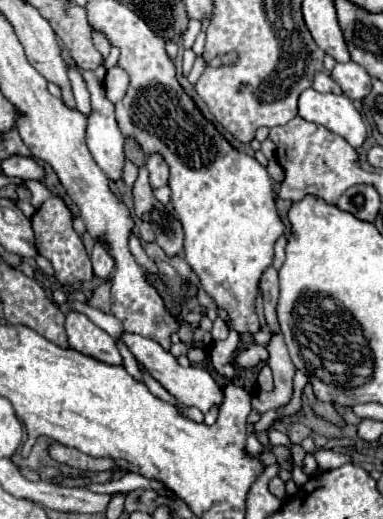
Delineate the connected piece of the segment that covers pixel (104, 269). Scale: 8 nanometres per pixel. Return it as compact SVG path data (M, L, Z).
M97 240L95 248L93 248L93 254L91 254L91 260L93 260L93 272L95 272L95 276L99 276L103 280L111 276L115 262L113 262L113 258L109 254L107 244L103 244L103 242Z

